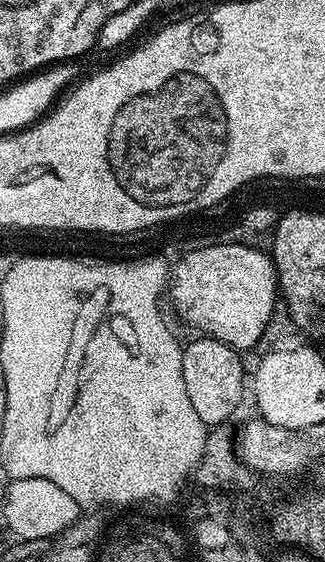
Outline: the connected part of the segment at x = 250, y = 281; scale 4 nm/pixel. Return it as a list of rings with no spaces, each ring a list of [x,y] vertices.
[[[216,240],[211,246],[190,251],[175,261],[166,294],[172,297],[177,316],[196,332],[225,342],[238,352],[251,351],[278,310],[276,266],[255,245]]]

